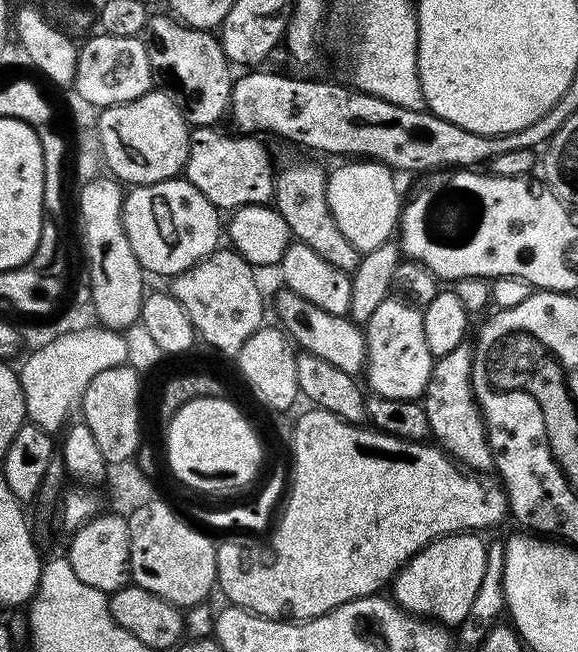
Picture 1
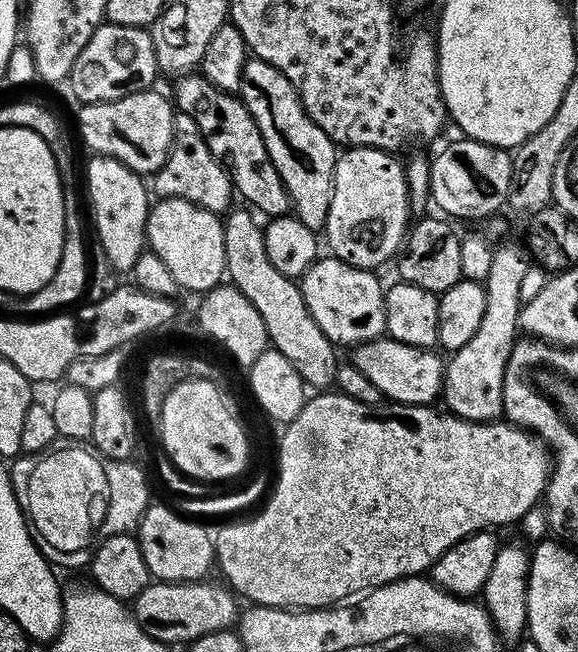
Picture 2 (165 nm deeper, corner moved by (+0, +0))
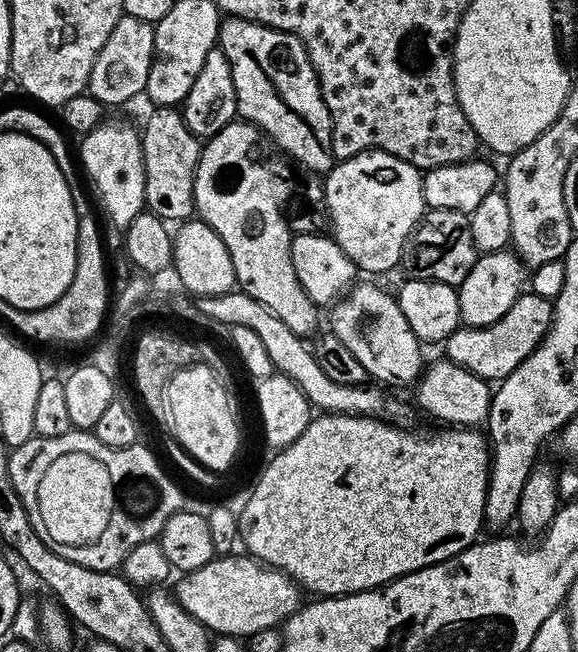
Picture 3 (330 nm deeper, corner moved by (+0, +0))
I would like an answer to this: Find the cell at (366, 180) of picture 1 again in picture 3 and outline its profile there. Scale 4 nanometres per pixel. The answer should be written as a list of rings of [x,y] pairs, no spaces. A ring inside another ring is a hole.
[[[370,151],[333,163],[323,177],[327,219],[336,245],[361,273],[388,272],[401,263],[404,246],[425,211],[421,169],[388,152]]]

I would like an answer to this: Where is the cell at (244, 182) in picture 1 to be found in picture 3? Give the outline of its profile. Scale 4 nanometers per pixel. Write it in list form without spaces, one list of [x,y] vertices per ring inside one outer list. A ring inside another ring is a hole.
[[[156,106],[139,129],[144,159],[144,203],[147,211],[166,222],[183,222],[196,211],[194,178],[200,161],[201,137],[194,135],[176,106]]]

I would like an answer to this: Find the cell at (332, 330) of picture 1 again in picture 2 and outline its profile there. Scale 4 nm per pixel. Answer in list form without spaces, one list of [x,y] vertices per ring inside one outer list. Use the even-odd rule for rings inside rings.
[[[391,338],[371,340],[357,344],[351,349],[350,363],[358,366],[378,390],[382,390],[384,400],[393,404],[422,404],[432,406],[441,399],[444,391],[445,361],[439,360],[430,348],[410,346]]]

